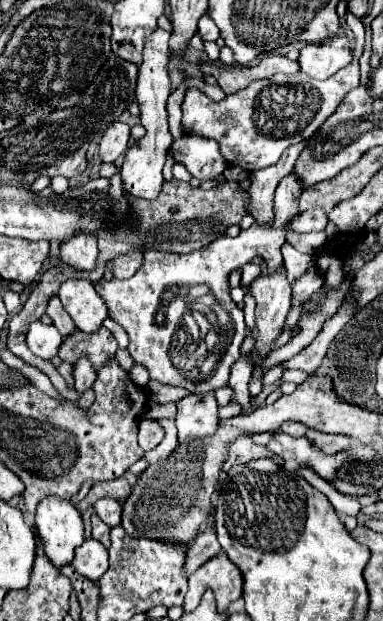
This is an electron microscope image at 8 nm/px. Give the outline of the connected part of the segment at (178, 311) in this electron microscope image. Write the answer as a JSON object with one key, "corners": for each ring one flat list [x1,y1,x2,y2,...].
{"corners":[[253,224,247,230,241,230,239,236,229,238,229,236,219,236,219,240,213,240,207,244,207,248,201,248,199,252,191,254,169,254,169,252,159,252,159,250,147,250,143,266,137,270,137,274,129,280,99,280,95,282,95,290,99,296,105,300,109,308,109,318,119,322,125,332,129,334,129,354,135,360,135,364,141,364,147,368,151,380,157,380,161,384,169,386,179,386,189,392,213,392,217,388,229,386,229,374,207,374,199,380,189,380,185,378,169,358,169,346,171,338,177,330,177,324,181,322,183,314,189,312,189,306,183,302,185,292,191,286,197,284,207,284,219,304,231,314,235,322,235,336,231,342,231,348,235,356,239,356,239,346,245,338,245,322,243,322,243,310,237,308,237,304,229,296,229,274,231,270,247,264,249,260,261,256,269,272,275,273,283,270,283,256,281,256,281,246,285,242,285,232,287,228,273,228,273,226,257,226]]}

